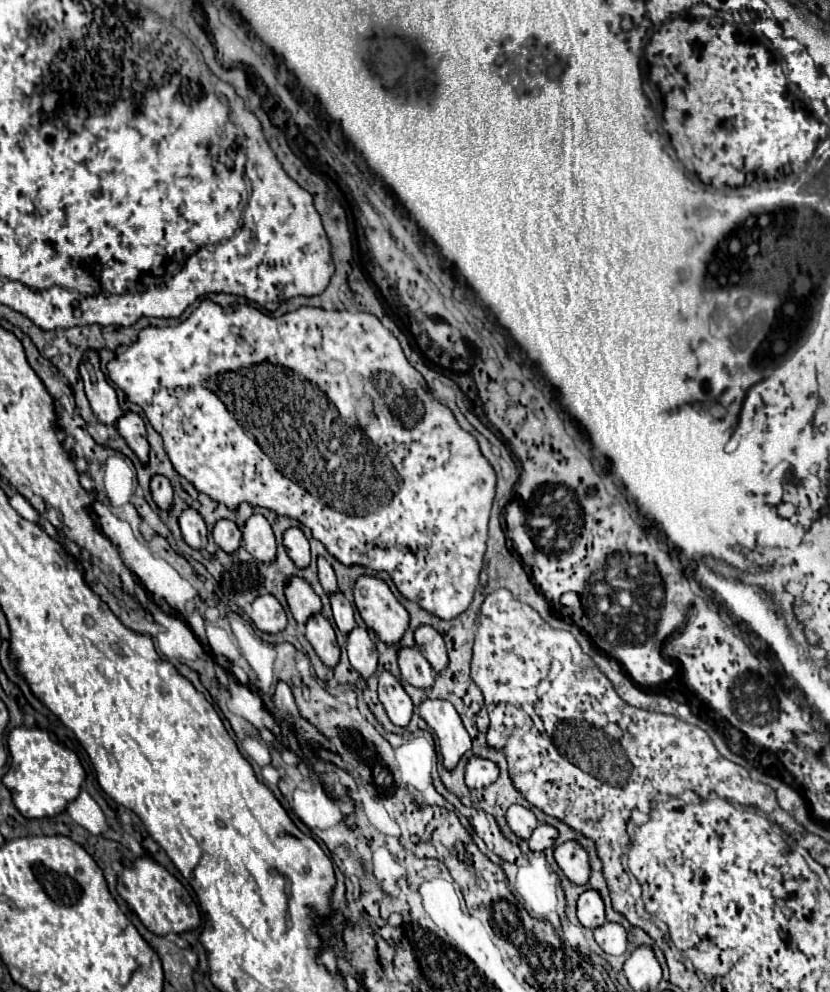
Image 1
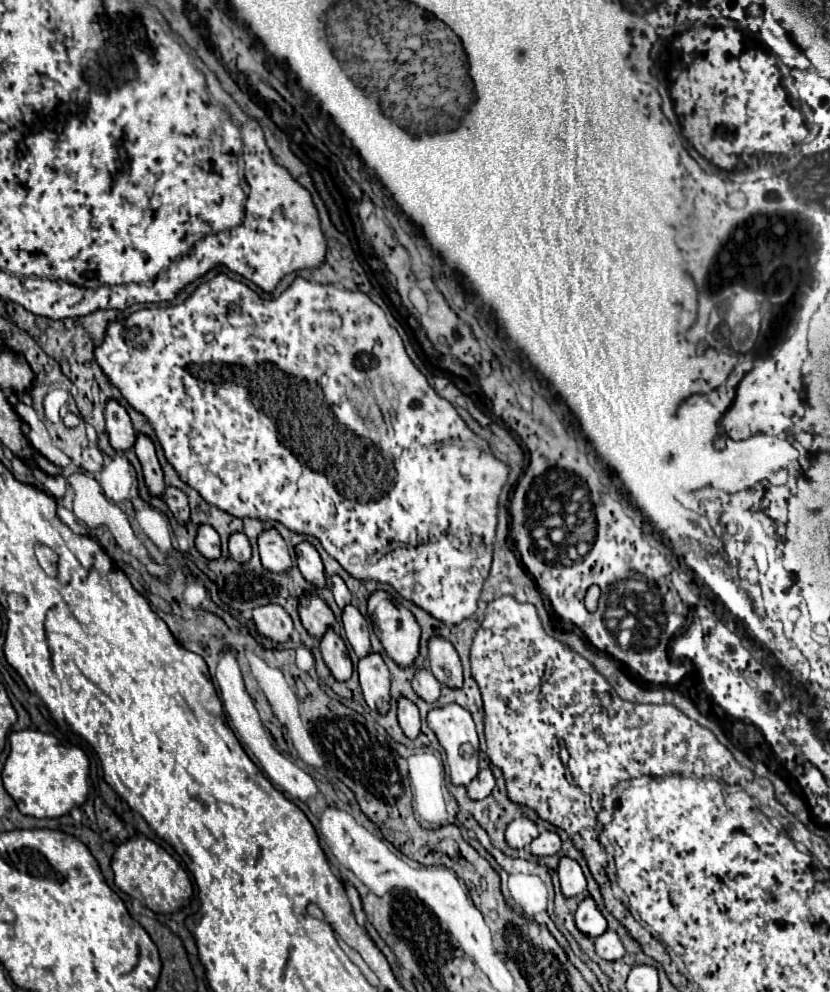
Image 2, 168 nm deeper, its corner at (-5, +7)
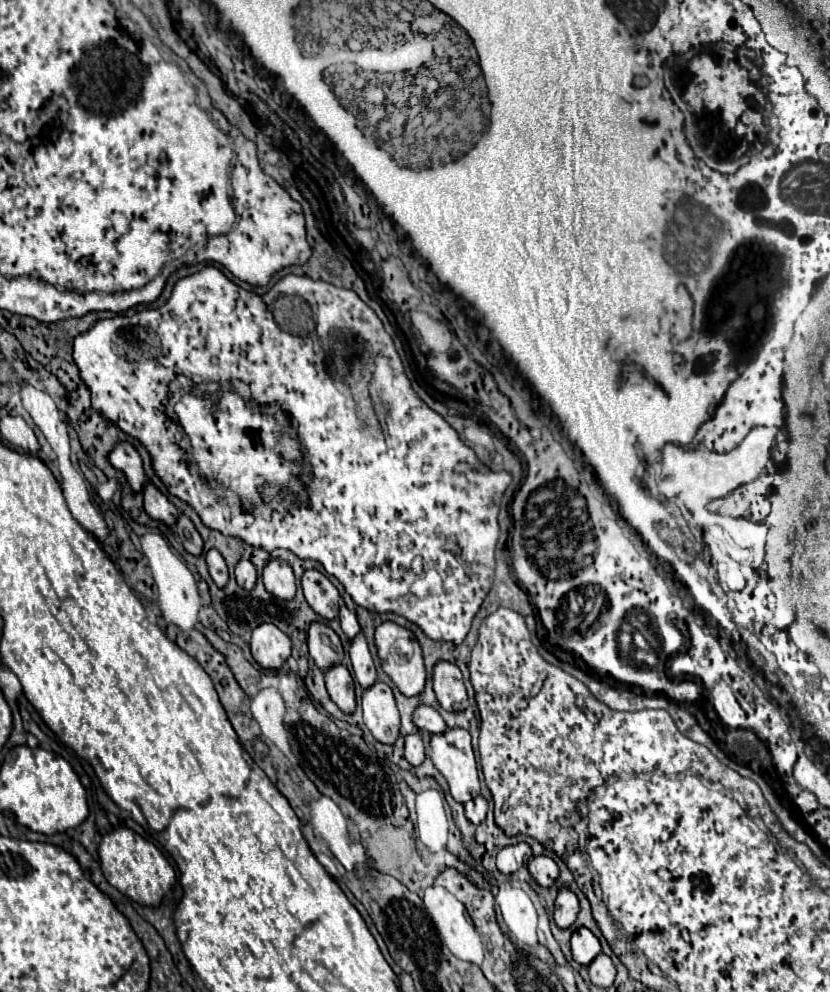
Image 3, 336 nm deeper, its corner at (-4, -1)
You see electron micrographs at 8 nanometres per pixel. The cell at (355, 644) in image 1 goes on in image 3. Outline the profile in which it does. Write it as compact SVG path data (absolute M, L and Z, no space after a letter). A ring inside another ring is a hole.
M377 680L371 688L363 690L363 720L371 734L383 742L393 744L399 736L399 712L391 688Z

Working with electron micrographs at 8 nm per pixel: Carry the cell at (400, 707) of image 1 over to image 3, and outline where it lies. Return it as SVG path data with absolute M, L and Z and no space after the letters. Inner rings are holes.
M407 734L405 736L405 758L413 764L419 766L425 758L425 748L423 748L423 740L419 734Z

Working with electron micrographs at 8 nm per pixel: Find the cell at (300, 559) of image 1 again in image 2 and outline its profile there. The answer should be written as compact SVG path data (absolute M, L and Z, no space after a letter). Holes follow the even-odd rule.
M302 542L296 546L296 564L302 572L302 576L314 584L316 588L326 588L326 576L324 576L324 566L320 560L320 554L310 542Z

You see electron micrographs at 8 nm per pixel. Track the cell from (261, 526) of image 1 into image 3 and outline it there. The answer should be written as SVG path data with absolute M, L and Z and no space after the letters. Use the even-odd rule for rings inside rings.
M273 558L263 568L263 582L267 592L281 600L289 600L295 596L295 574L291 566L283 558Z

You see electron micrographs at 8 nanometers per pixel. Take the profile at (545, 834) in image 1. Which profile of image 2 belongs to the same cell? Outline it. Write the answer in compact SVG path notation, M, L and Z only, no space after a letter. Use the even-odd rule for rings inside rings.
M542 832L532 844L530 844L530 852L534 856L554 856L560 852L560 836L556 832Z

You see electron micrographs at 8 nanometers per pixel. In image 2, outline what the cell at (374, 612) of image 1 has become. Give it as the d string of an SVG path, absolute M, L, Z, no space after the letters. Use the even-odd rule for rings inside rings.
M374 592L368 600L374 634L382 642L386 654L400 666L408 668L418 658L420 626L412 612L396 606L386 592Z

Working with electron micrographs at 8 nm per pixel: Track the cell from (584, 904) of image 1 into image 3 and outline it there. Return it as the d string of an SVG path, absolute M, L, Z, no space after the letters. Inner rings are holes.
M581 926L571 936L571 952L573 952L573 958L579 964L585 964L587 966L601 952L599 938L589 928Z

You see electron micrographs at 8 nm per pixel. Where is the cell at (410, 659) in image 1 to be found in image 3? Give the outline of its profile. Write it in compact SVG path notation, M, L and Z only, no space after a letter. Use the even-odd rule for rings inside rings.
M419 704L417 706L417 710L413 714L413 722L415 722L415 726L429 730L431 734L439 734L439 732L443 732L447 728L445 720L439 714L439 710L429 706L429 704Z

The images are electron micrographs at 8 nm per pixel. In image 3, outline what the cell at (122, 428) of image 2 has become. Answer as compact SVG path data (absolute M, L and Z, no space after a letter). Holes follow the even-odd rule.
M117 442L115 448L109 454L109 462L117 470L125 472L125 476L127 476L127 480L129 480L129 484L131 484L131 488L135 492L139 492L143 488L145 472L143 472L141 456L139 456L139 452L135 450L133 444L129 444L129 442Z

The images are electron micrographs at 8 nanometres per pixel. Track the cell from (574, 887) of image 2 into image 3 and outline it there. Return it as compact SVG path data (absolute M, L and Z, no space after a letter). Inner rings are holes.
M563 886L557 894L557 900L555 900L555 912L553 912L555 924L559 928L569 928L575 922L577 912L579 912L577 896L571 892L569 886Z

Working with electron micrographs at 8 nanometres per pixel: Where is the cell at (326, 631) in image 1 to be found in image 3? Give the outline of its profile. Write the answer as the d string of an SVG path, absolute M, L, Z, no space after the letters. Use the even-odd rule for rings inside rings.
M333 664L325 672L325 684L331 700L343 710L343 712L353 712L355 710L355 682L349 674L349 670L343 664Z

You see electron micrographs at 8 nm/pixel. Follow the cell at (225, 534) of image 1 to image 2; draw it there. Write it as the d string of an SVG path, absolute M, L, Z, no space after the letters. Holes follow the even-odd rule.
M236 532L236 536L232 536L232 540L228 542L228 548L230 548L232 558L234 558L238 564L248 562L250 556L252 556L250 542L248 542L248 538L246 538L242 532Z

